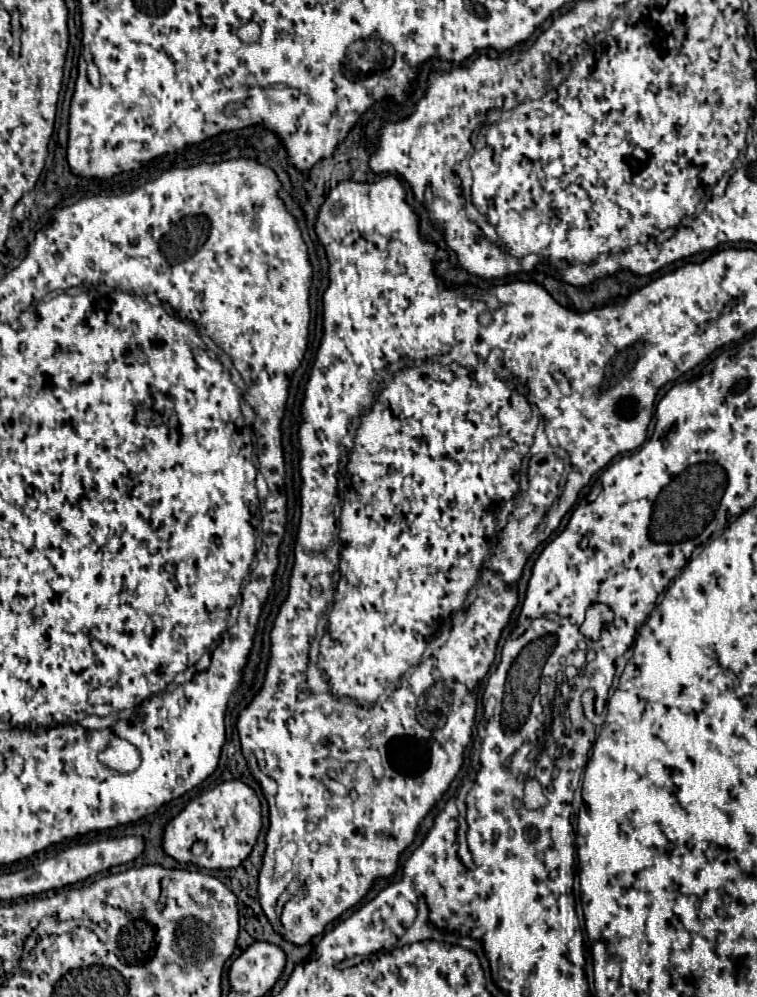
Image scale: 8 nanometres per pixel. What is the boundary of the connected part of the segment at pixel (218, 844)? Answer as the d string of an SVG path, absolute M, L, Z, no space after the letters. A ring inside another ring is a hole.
M230 780L194 798L176 818L172 818L164 828L162 848L170 858L184 864L202 866L208 870L236 868L252 852L260 826L262 826L260 800L256 792L240 780ZM194 842L206 844L204 854L200 856L190 854Z

